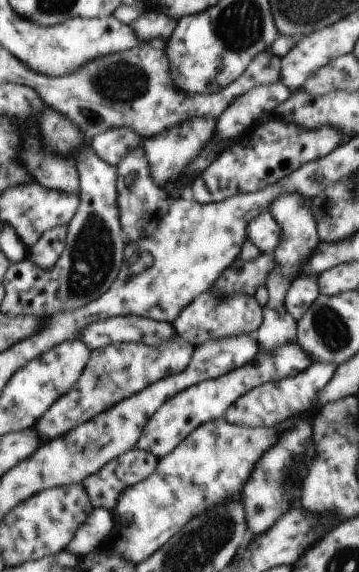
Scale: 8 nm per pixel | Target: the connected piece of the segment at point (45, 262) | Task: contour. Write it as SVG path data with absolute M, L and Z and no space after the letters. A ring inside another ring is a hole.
M59 226L47 230L28 249L29 261L32 261L35 266L44 270L50 270L61 257L63 245L66 243L67 226Z

